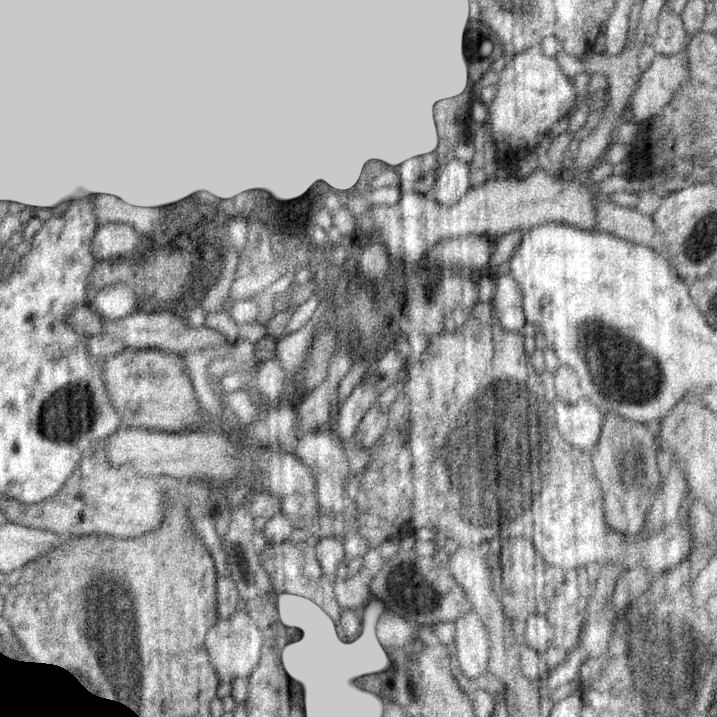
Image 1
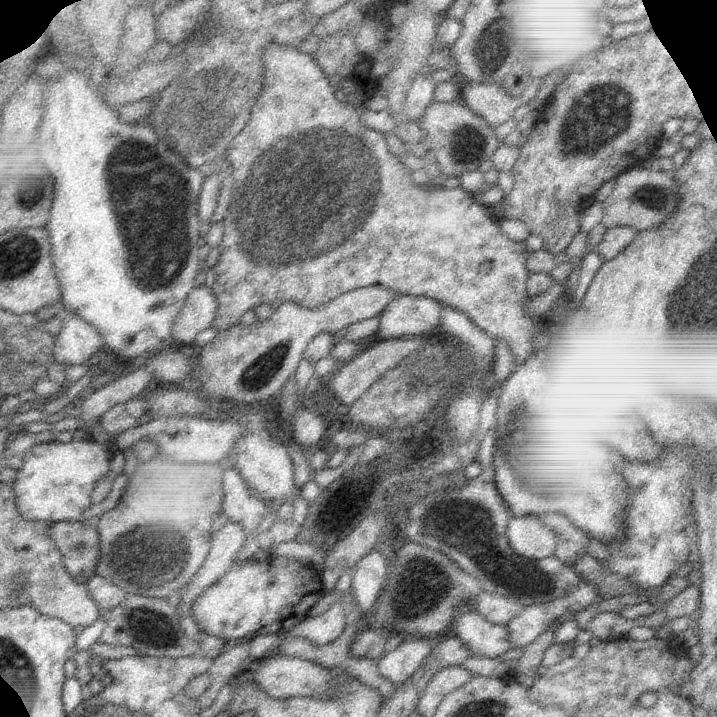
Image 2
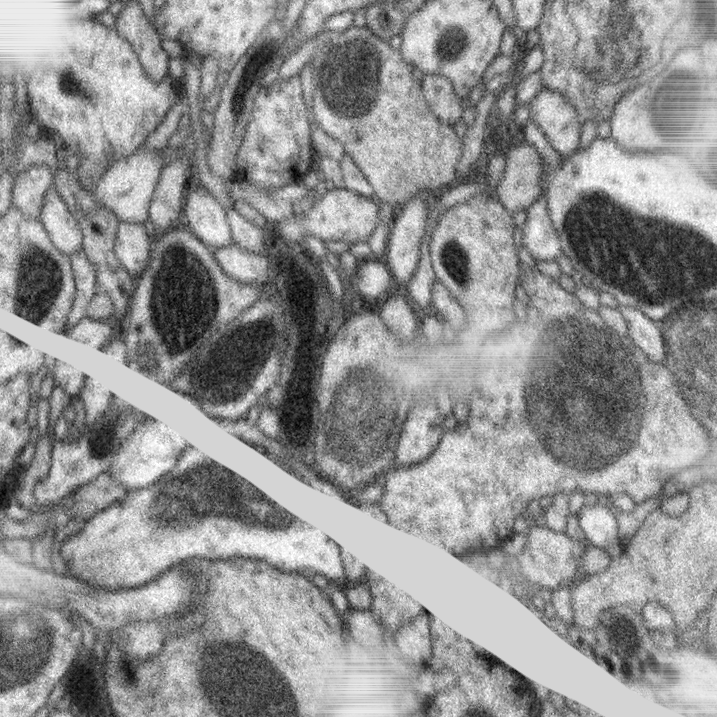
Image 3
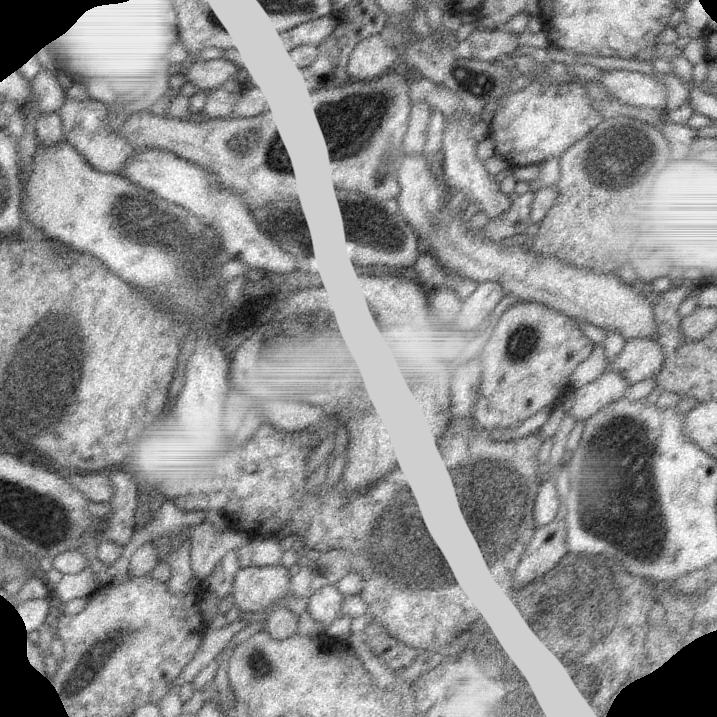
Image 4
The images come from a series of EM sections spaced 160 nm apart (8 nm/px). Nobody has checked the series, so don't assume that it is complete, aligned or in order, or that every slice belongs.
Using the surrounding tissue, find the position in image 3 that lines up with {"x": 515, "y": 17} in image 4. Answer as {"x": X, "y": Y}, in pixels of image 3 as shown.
{"x": 183, "y": 90}

